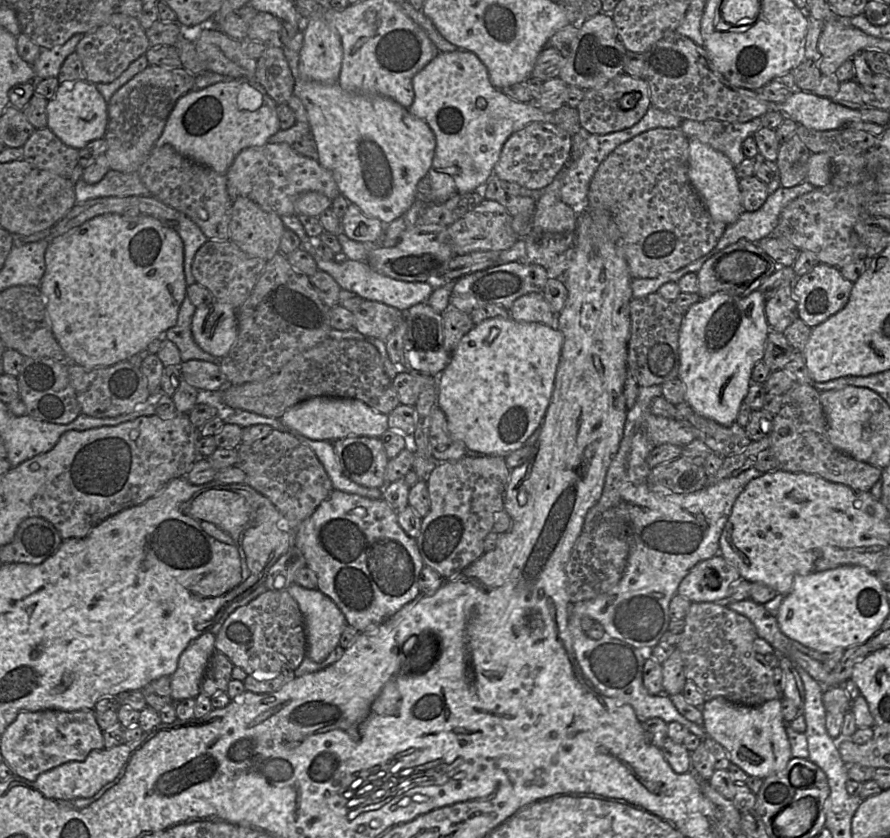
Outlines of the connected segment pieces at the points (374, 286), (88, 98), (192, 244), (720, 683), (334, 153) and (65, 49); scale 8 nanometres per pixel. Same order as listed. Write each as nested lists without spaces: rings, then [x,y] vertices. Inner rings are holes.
[[[285,215],[281,217],[286,228],[294,231],[300,238],[300,249],[310,253],[317,263],[318,270],[322,270],[332,276],[342,289],[354,292],[362,298],[384,303],[397,308],[400,311],[407,311],[413,305],[428,301],[434,287],[428,282],[407,282],[394,279],[383,275],[374,270],[366,261],[355,261],[347,259],[343,262],[333,260],[324,260],[310,242],[310,236],[304,229],[304,226],[295,215]]]
[[[86,80],[60,83],[54,97],[47,101],[47,127],[67,146],[80,150],[90,141],[105,136],[108,104],[95,84]]]
[[[180,213],[175,230],[181,237],[184,245],[184,274],[186,285],[196,281],[192,275],[191,266],[197,250],[208,240],[200,227],[185,214]]]
[[[692,602],[684,620],[685,620],[685,626],[683,628],[683,631],[680,633],[680,640],[675,647],[681,652],[686,679],[692,681],[698,687],[705,701],[709,701],[716,697],[723,697],[732,703],[743,706],[758,706],[768,700],[773,699],[780,699],[781,701],[782,695],[777,691],[774,685],[773,668],[763,665],[754,657],[753,642],[758,637],[758,635],[756,633],[754,625],[747,617],[738,614],[737,612],[729,609],[727,606],[722,606],[716,603],[708,603],[708,602],[701,602],[701,603]]]
[[[297,33],[289,46],[283,48],[290,68],[295,73],[293,94],[302,100],[307,109],[308,123],[318,148],[318,161],[331,172],[341,195],[359,206],[368,217],[378,218],[389,224],[415,202],[416,186],[432,166],[436,149],[435,134],[427,122],[411,114],[408,108],[389,97],[354,94],[342,89],[339,83],[323,84],[297,78],[303,38],[304,34]]]
[[[75,34],[61,46],[41,49],[33,66],[35,72],[34,85],[46,78],[57,78],[65,59],[76,51],[76,46],[84,34]]]

